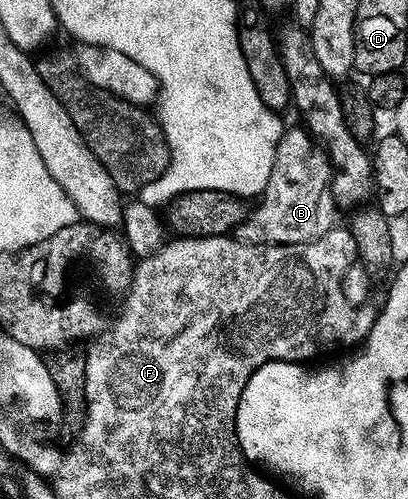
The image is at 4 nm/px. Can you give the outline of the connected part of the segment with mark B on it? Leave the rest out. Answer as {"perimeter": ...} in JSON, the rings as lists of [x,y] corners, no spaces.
{"perimeter":[[[302,129],[298,136],[289,136],[287,132],[282,136],[286,142],[279,142],[276,147],[271,176],[262,191],[263,200],[254,214],[256,221],[247,219],[234,230],[239,241],[271,244],[307,243],[335,227],[338,204],[332,193],[332,168],[330,164],[320,164],[327,157],[324,154],[319,158],[306,156],[306,150],[314,142],[305,129]]]}

